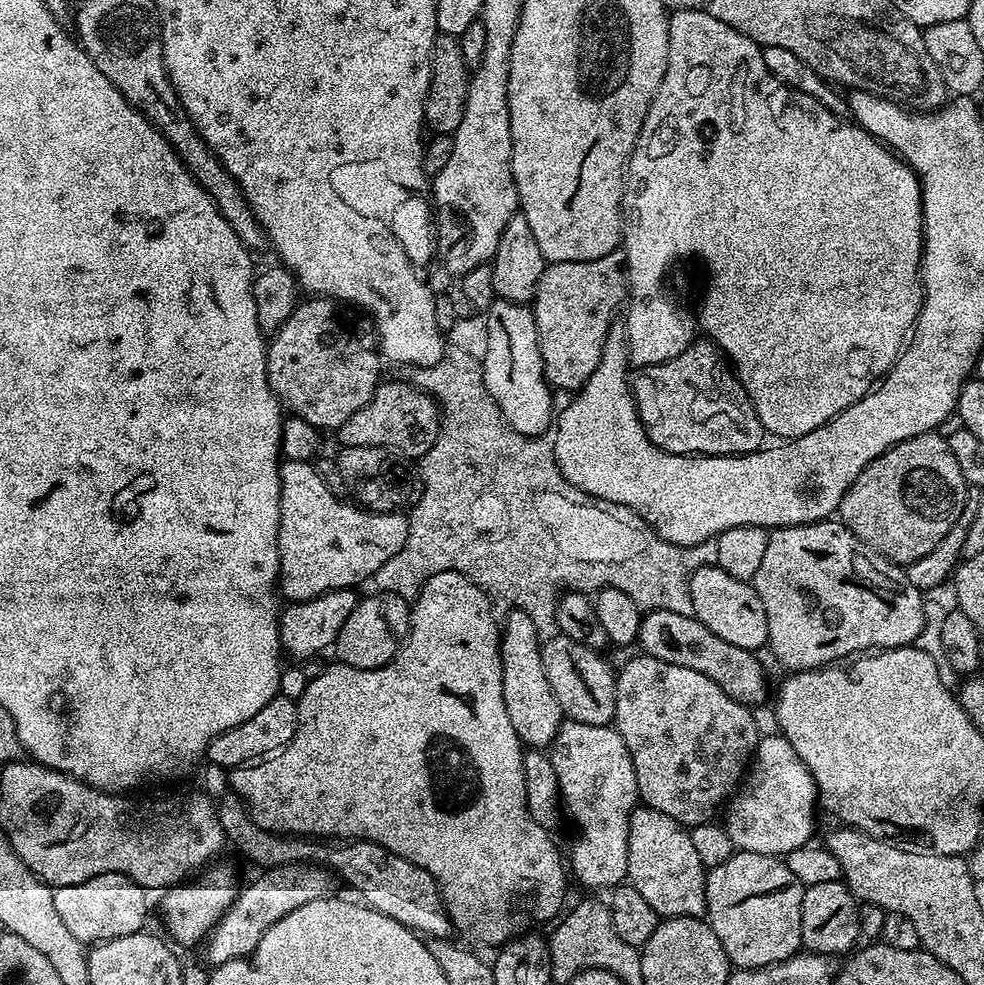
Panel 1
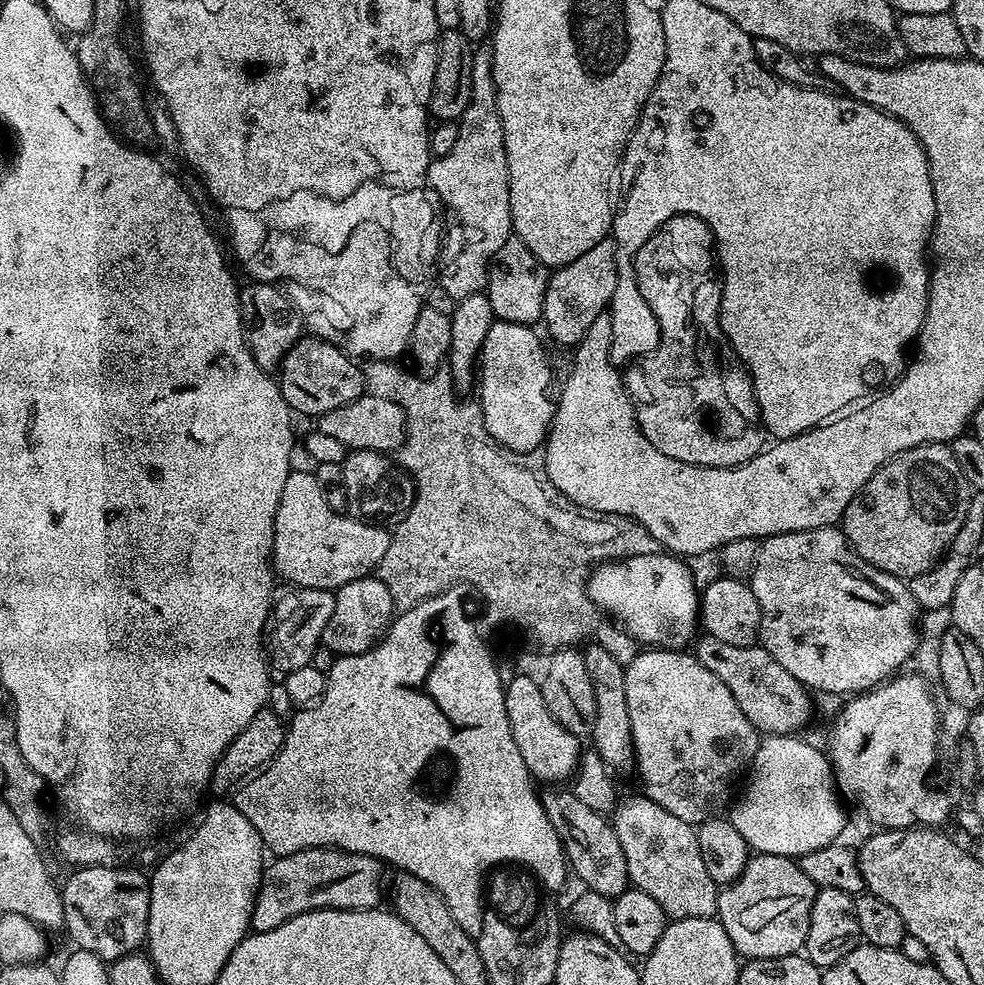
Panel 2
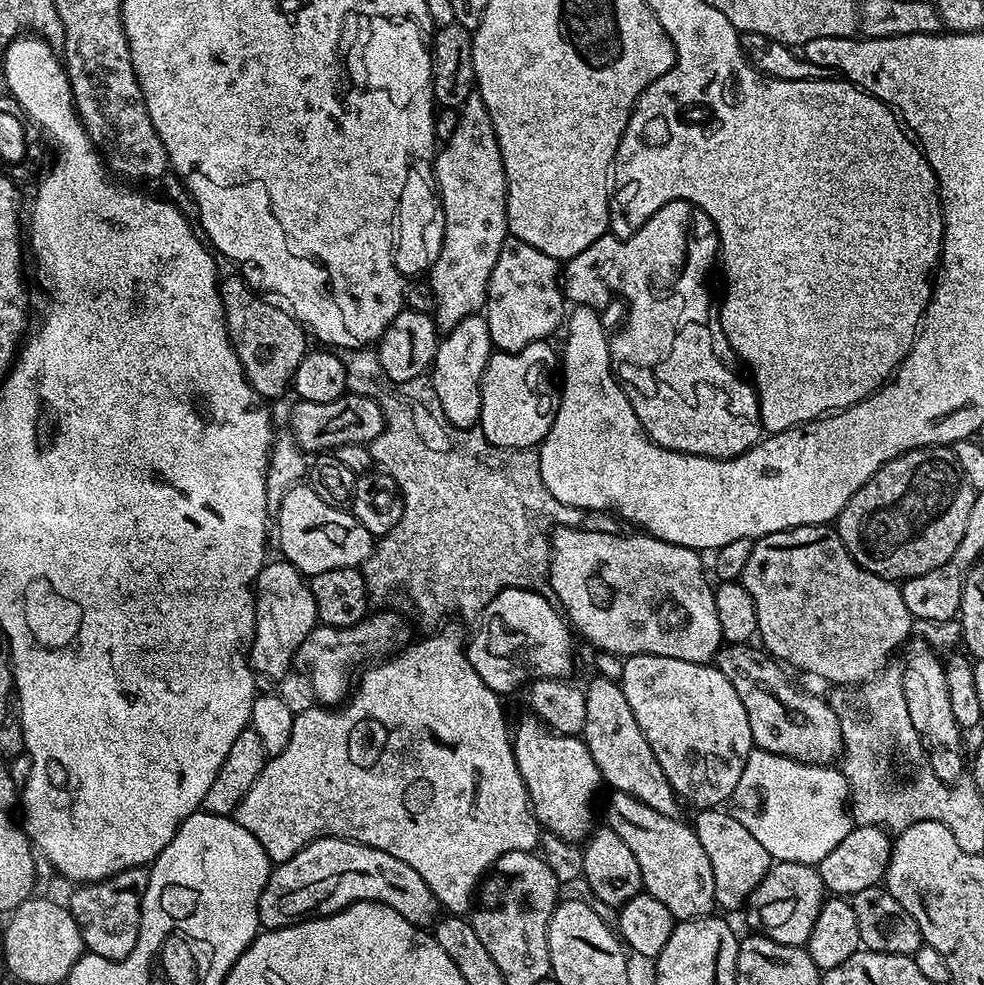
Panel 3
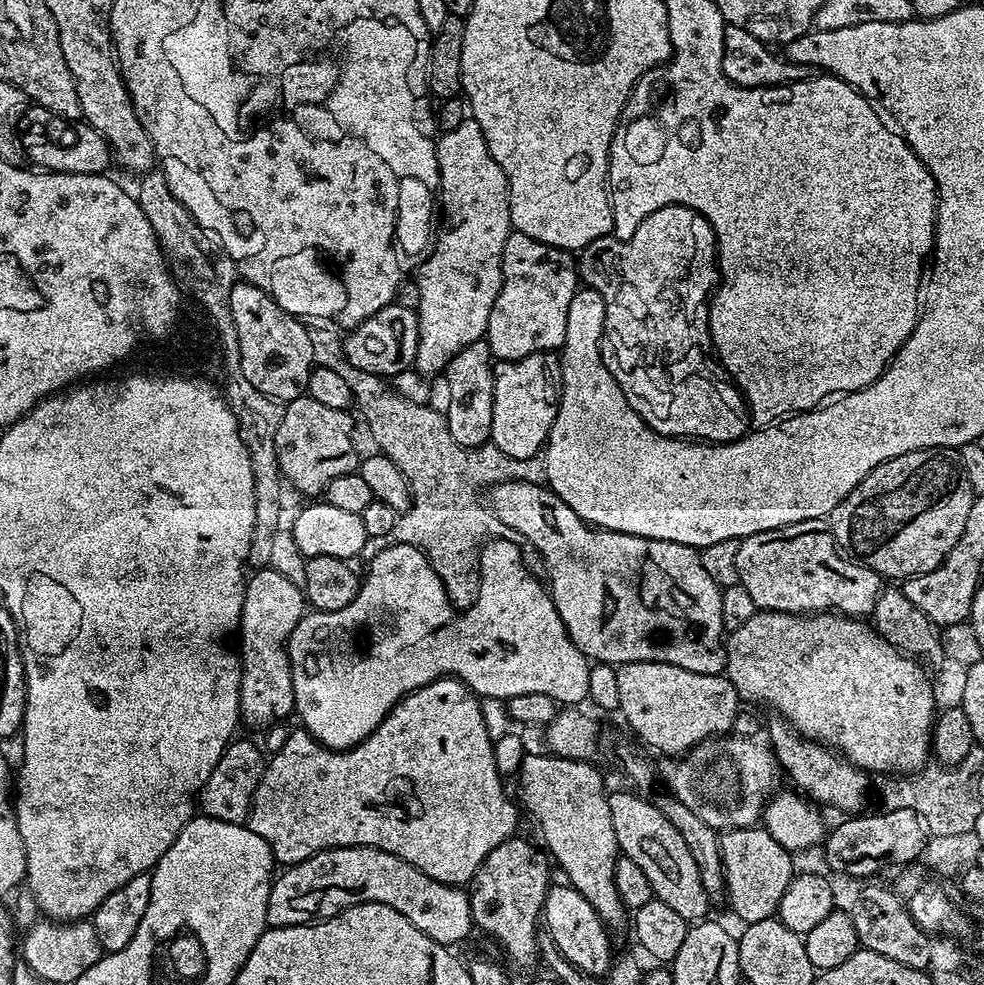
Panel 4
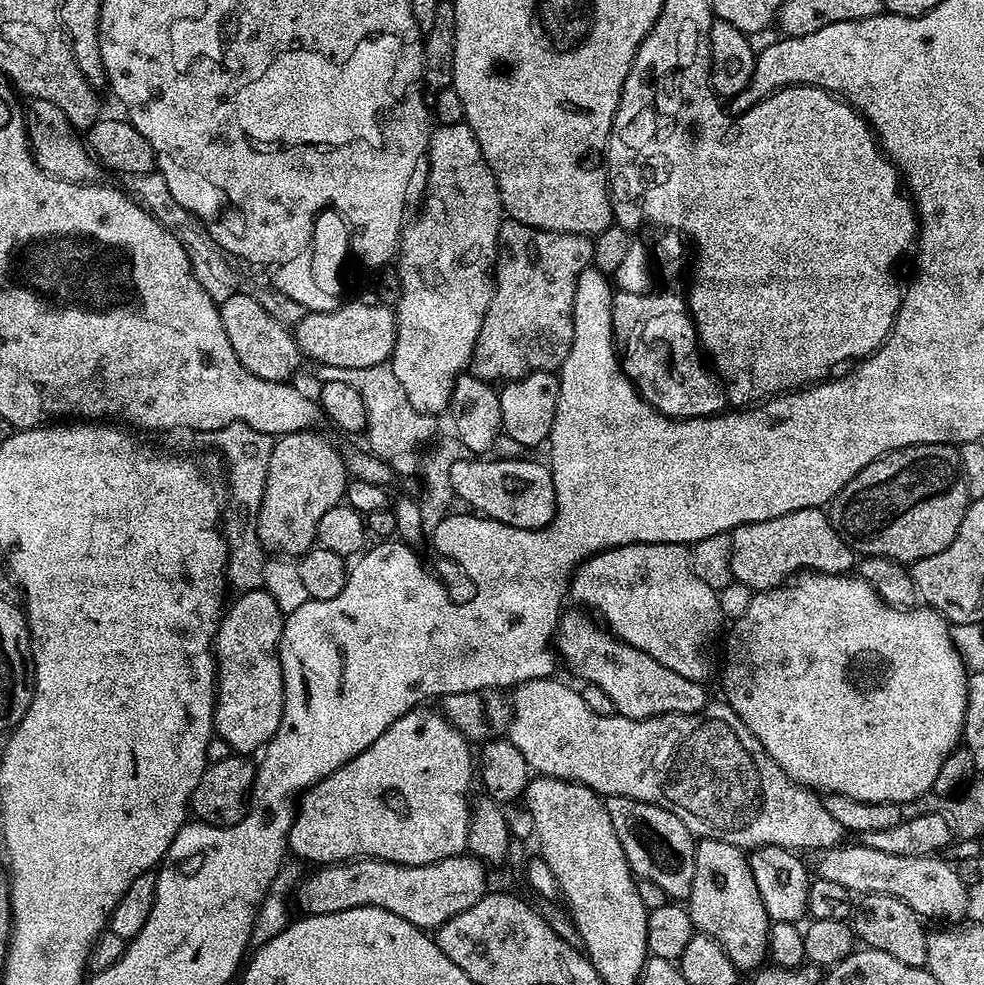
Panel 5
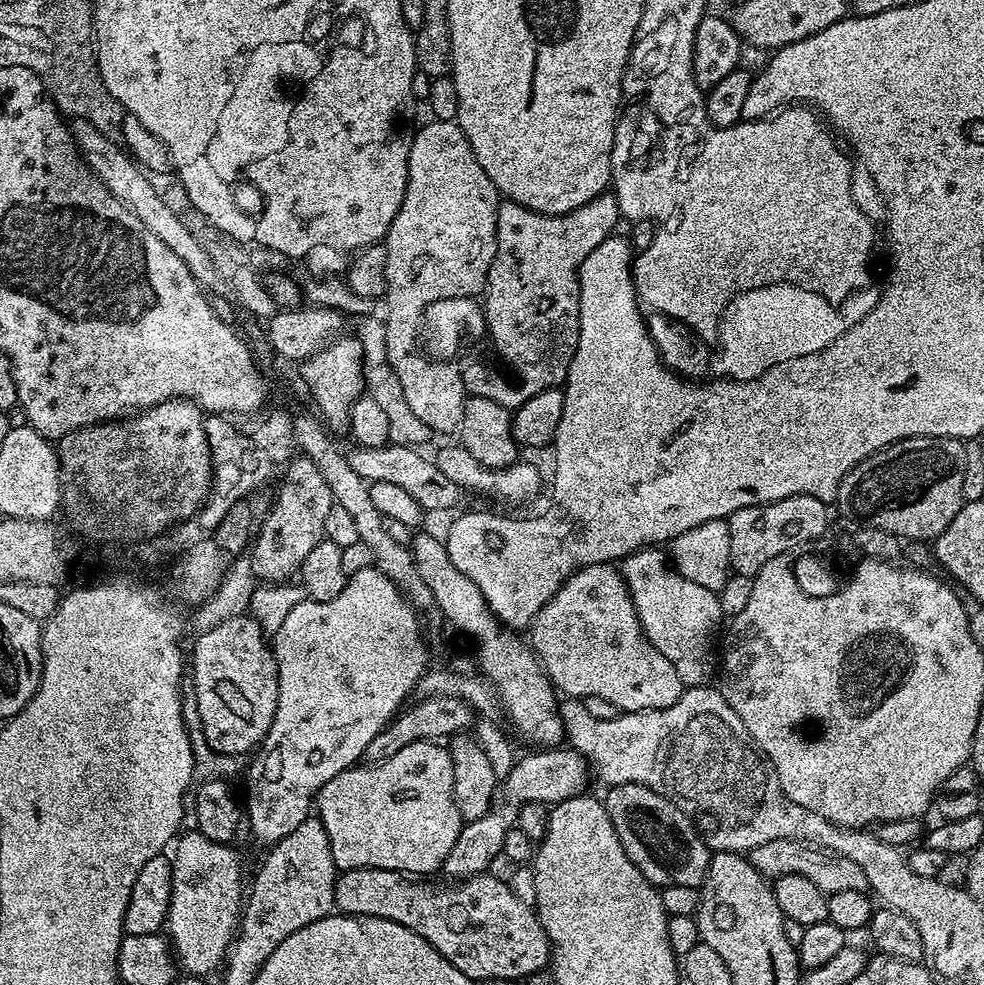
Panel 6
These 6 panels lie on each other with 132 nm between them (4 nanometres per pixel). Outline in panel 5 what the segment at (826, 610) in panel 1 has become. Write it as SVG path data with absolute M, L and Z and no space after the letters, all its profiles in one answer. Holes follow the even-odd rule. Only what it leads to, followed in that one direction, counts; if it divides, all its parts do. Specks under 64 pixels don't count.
M803 508L766 522L743 524L732 529L730 535L732 579L745 584L753 593L769 592L805 570L839 576L851 573L854 568L852 548L836 533L824 508Z

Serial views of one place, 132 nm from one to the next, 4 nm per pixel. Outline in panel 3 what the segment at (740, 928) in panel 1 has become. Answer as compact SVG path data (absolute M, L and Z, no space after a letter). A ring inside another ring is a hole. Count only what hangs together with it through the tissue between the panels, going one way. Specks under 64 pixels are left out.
M786 862L773 863L772 868L762 878L762 882L753 890L752 897L746 905L749 929L756 930L761 924L763 935L774 942L783 944L807 945L810 930L814 930L814 922L818 922L818 914L826 899L826 889L819 871L813 865Z

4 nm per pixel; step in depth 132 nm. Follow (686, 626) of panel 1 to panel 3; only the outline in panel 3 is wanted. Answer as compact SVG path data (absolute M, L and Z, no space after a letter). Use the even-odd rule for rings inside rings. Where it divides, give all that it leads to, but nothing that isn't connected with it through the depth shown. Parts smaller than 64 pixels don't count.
M751 643L746 644L728 644L721 647L718 653L718 667L722 674L726 674L726 678L730 678L730 686L734 686L734 690L738 690L738 698L742 698L742 706L746 706L746 718L750 718L750 734L752 735L752 742L755 747L766 750L770 754L782 754L786 758L794 758L798 762L806 762L807 764L827 764L831 765L833 762L841 759L844 751L844 743L842 742L842 726L840 725L840 719L838 714L833 710L831 703L827 699L824 700L820 696L815 696L812 692L803 692L800 688L795 688L792 685L792 680L787 676L789 673L785 671L783 667L777 661L773 660L763 647L755 646L752 648Z

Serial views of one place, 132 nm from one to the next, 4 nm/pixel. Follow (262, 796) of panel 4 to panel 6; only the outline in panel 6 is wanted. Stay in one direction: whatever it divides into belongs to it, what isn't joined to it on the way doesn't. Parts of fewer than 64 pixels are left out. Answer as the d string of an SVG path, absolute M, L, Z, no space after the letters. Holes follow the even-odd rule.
M430 740L402 746L398 754L390 754L390 758L379 760L377 764L353 766L330 778L316 796L314 808L330 838L337 869L349 872L355 868L381 868L416 878L427 877L424 876L427 872L439 873L462 827L458 806L454 806L453 790L451 751L443 743Z

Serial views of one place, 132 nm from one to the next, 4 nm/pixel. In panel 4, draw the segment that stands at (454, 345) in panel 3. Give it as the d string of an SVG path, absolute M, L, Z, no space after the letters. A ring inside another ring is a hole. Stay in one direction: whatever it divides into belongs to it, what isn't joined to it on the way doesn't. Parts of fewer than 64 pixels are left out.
M487 339L470 342L448 363L442 380L448 383L448 429L450 438L463 448L477 448L489 443L494 422L494 357Z

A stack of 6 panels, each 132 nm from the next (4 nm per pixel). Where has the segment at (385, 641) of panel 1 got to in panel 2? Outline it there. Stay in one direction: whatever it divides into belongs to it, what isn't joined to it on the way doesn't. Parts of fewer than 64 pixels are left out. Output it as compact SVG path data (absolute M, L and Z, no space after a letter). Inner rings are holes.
M369 574L346 582L335 589L334 610L330 614L330 622L326 622L326 630L320 639L321 645L336 656L368 652L388 631L396 611L390 590L386 590L386 582L382 582L376 575Z

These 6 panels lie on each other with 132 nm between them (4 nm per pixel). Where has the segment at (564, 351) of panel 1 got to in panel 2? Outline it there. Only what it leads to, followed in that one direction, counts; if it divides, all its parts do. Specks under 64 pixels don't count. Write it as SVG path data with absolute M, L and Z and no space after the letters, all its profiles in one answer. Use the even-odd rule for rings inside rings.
M608 250L604 264L588 264L589 261L585 258L574 258L574 262L555 269L549 275L542 324L548 327L549 334L558 343L569 346L579 344L586 330L590 330L594 318L606 311L616 285L617 259L615 251Z

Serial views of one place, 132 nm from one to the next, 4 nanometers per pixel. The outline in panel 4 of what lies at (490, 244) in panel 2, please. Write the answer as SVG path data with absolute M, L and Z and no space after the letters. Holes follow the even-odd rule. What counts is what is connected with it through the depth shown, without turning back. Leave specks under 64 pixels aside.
M465 118L462 126L454 126L454 130L443 133L435 143L440 171L438 204L442 209L442 219L434 247L419 261L420 269L414 273L418 290L418 303L414 309L418 320L418 352L414 368L424 378L439 377L454 354L461 352L470 342L485 339L490 310L502 286L502 250L512 228L506 174L502 174L502 166L494 162L478 122Z

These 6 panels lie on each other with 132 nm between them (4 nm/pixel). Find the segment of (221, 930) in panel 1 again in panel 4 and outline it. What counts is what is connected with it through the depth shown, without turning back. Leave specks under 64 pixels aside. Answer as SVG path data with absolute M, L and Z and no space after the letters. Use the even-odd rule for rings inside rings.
M331 848L328 852L319 852L302 862L285 867L284 872L272 881L272 889L268 895L268 923L273 928L298 926L299 924L315 924L328 920L359 904L381 904L390 906L402 914L422 934L434 938L434 942L445 946L457 946L474 932L472 923L472 901L463 887L446 882L438 882L422 870L410 866L410 862L402 862L394 854L377 848Z

